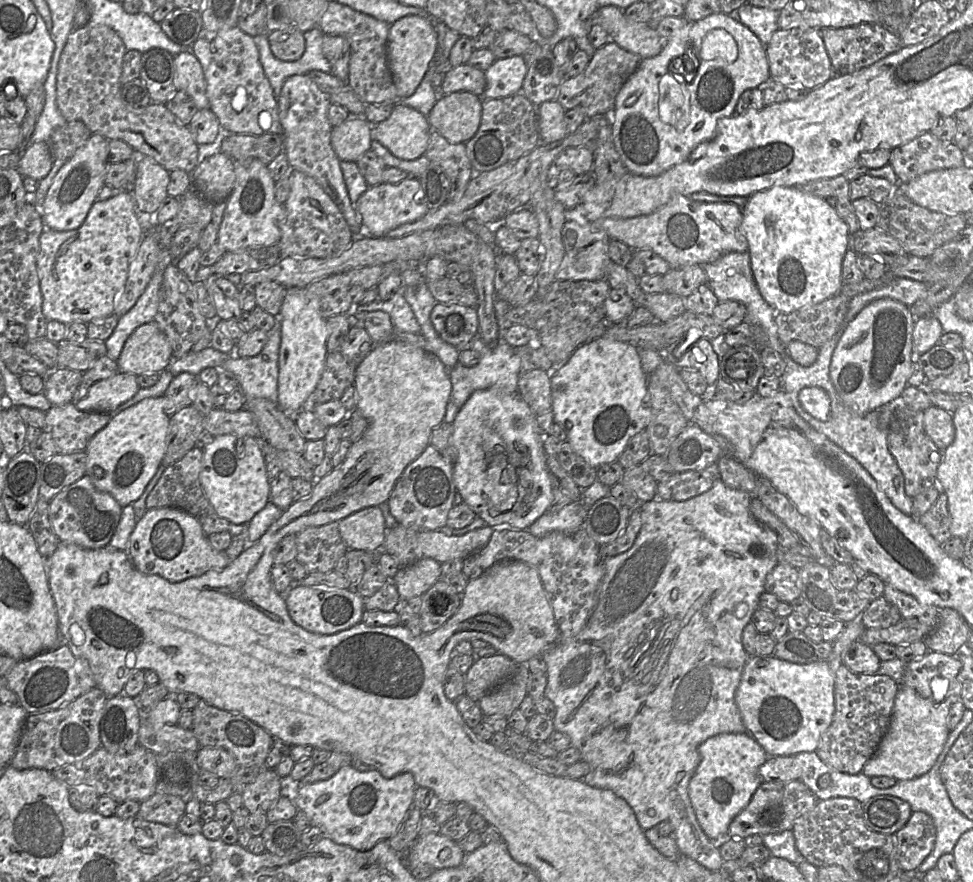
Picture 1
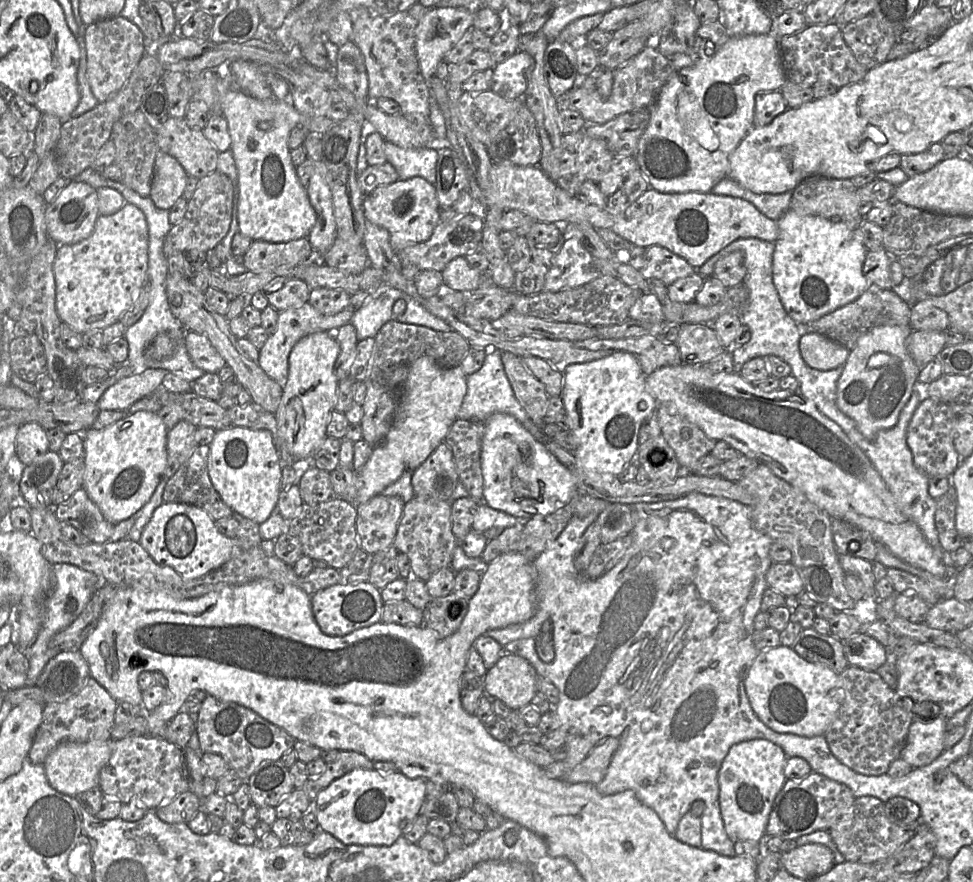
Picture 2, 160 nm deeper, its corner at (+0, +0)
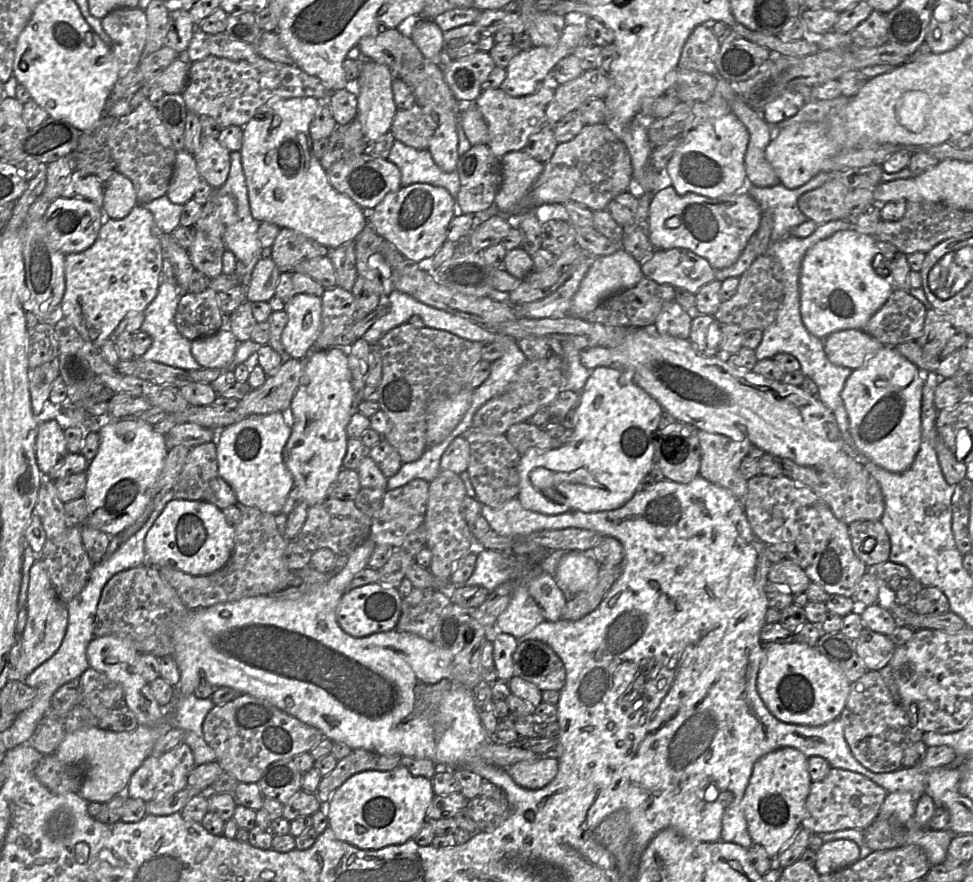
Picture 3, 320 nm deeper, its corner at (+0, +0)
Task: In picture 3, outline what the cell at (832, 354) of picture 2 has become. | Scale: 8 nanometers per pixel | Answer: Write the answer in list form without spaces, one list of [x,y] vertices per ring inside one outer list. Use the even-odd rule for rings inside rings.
[[[862,329],[840,330],[823,339],[824,351],[835,365],[858,369],[884,347],[884,344]]]

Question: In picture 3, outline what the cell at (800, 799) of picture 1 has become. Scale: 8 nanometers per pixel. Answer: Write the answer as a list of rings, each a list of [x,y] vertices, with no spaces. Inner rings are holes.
[[[832,767],[823,780],[812,782],[801,828],[812,834],[846,829],[864,830],[878,817],[888,794],[887,790],[862,774]]]

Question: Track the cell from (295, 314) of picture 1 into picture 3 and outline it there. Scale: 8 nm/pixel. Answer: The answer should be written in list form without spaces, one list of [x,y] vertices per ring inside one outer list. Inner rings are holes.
[[[330,347],[309,356],[289,408],[293,426],[283,449],[283,459],[300,502],[310,507],[328,498],[329,486],[343,469],[349,439],[346,429],[351,415],[356,412],[346,349]]]

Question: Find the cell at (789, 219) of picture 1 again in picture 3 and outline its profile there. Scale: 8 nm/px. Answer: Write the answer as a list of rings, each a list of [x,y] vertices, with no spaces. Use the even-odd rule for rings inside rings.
[[[857,229],[838,231],[819,241],[806,252],[801,263],[799,301],[802,322],[811,334],[824,339],[836,331],[862,329],[871,316],[883,306],[894,289],[872,266],[877,254],[881,253],[875,239]]]

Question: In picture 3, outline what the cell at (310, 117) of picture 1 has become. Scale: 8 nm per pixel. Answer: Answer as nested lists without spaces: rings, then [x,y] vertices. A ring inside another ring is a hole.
[[[196,29],[186,51],[186,59],[194,63],[208,56],[249,63],[260,58],[252,44],[237,41],[225,33],[209,34]]]

